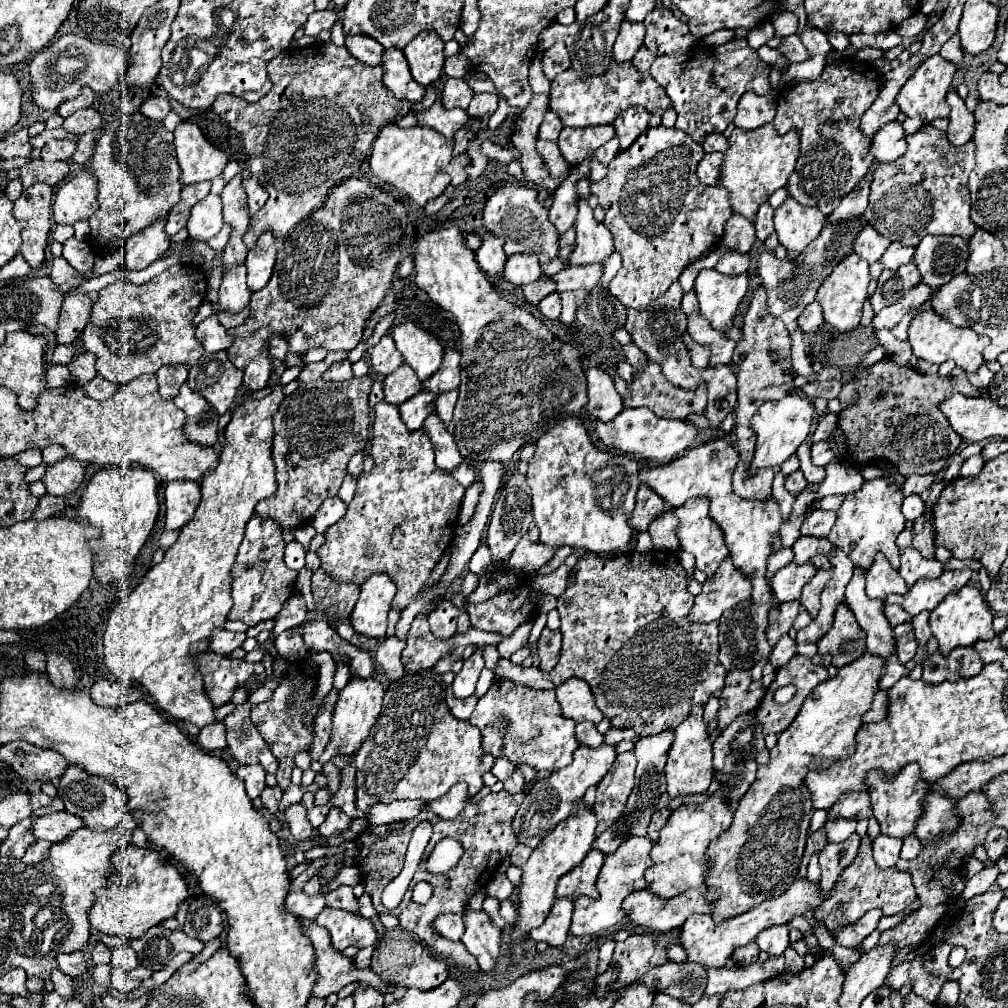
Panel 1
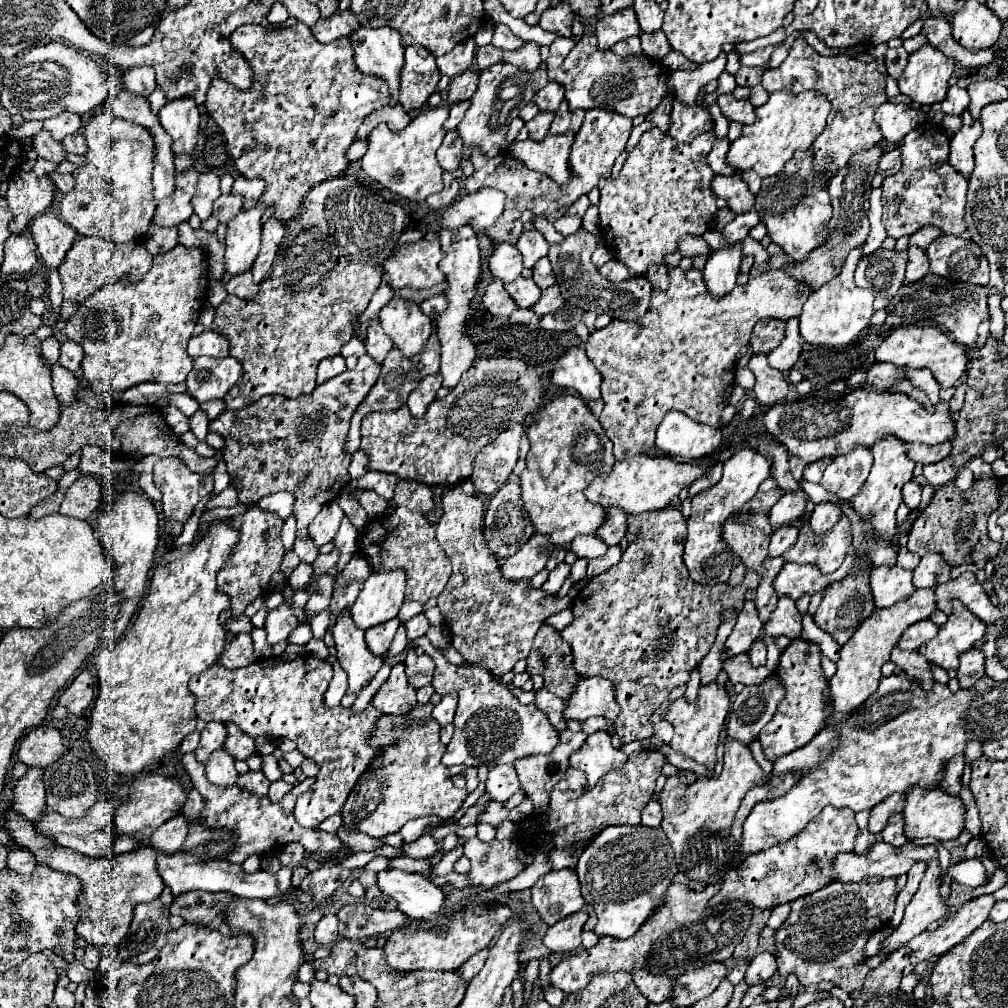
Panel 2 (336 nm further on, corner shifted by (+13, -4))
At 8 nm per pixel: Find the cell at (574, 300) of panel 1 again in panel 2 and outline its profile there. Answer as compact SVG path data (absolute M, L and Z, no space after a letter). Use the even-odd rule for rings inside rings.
M555 283L555 285L551 285L549 289L545 289L545 291L541 293L541 299L539 299L531 309L533 309L537 315L547 315L547 313L557 311L563 303L565 303L565 299L563 299L563 295L561 295L559 285Z

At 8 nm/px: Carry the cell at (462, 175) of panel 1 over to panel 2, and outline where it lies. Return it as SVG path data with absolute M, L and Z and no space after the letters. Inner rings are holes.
M449 131L445 135L439 151L437 151L437 161L445 171L453 173L455 169L459 169L459 165L461 165L461 147L463 147L463 143L461 143L457 131Z

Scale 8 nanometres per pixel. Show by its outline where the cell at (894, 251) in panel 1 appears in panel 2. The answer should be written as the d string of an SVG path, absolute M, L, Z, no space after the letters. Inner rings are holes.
M923 227L921 231L917 231L915 235L909 237L909 247L919 247L919 249L927 249L929 243L939 237L941 231L937 227Z

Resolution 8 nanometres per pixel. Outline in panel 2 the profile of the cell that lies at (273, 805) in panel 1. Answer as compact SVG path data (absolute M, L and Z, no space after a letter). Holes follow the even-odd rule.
M249 771L245 775L239 775L237 785L243 787L243 789L247 789L247 791L251 791L253 795L267 795L271 783L267 781L267 777L261 771L257 771L257 773Z

